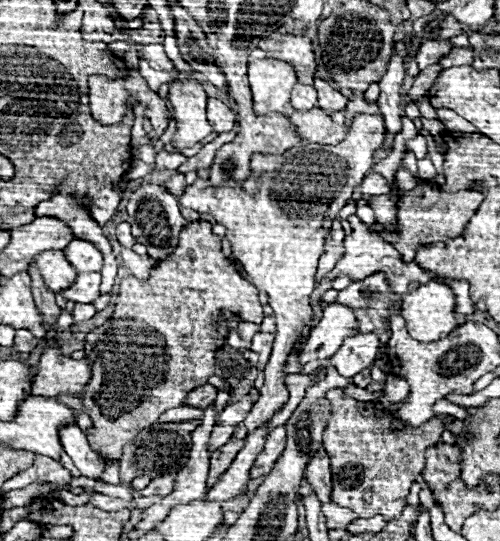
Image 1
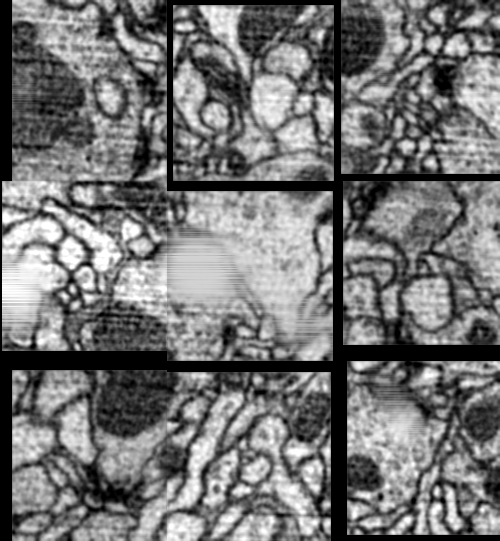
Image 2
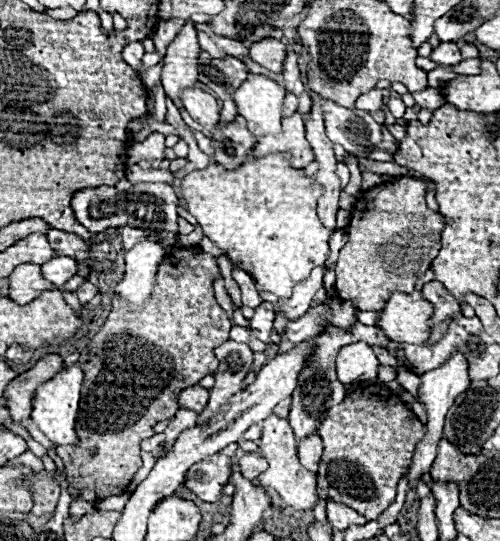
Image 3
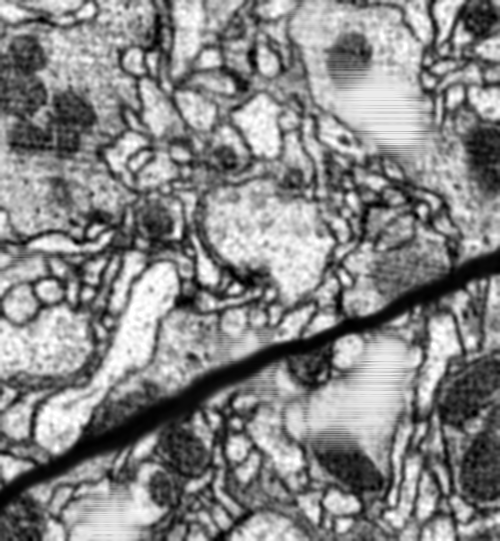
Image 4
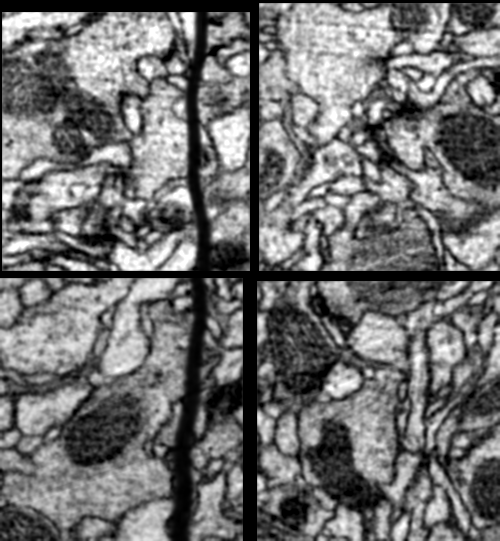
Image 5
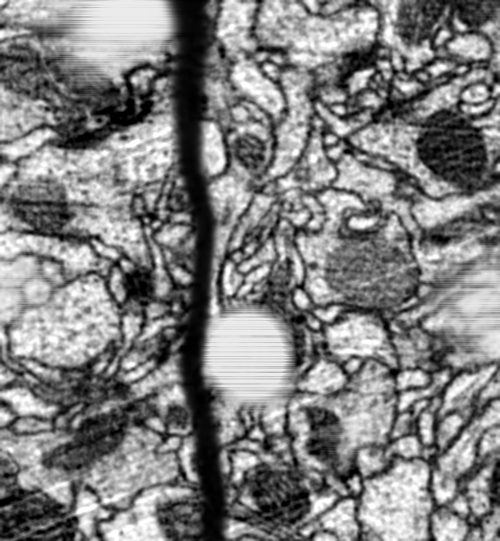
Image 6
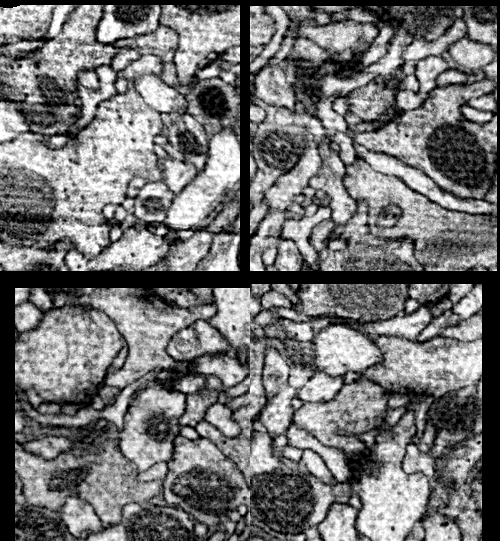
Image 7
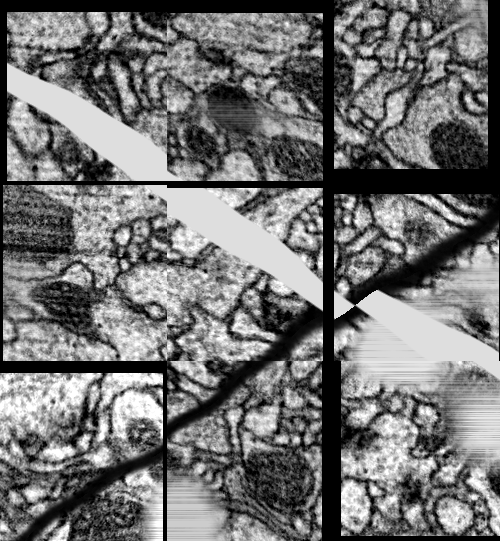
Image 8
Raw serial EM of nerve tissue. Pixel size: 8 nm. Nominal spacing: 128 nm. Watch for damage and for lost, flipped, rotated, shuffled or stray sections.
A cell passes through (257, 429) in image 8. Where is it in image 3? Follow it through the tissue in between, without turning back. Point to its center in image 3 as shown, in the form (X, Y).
(248, 505)

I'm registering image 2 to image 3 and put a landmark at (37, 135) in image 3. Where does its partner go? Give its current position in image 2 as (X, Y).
(48, 135)

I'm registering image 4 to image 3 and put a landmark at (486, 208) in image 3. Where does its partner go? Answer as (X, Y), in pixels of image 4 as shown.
(499, 235)

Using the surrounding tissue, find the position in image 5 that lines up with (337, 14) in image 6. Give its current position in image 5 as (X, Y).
(348, 14)

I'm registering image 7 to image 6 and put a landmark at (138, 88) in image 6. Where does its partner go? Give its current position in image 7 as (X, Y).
(93, 98)

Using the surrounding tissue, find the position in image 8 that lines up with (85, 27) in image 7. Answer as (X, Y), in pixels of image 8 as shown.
(112, 30)

